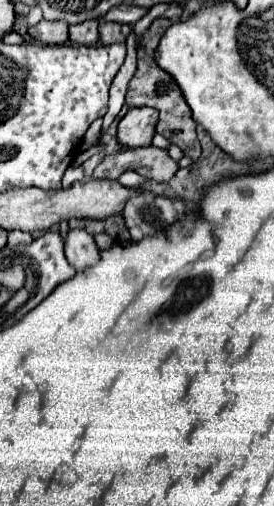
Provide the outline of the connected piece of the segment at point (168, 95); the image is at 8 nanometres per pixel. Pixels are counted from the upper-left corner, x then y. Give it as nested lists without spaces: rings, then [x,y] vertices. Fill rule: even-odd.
[[[159,17],[153,21],[153,25],[143,33],[143,41],[141,47],[137,51],[137,73],[133,75],[133,79],[129,81],[129,89],[127,89],[127,97],[125,97],[125,105],[129,109],[133,107],[155,107],[159,111],[159,123],[157,123],[157,133],[161,133],[165,139],[169,139],[173,145],[179,145],[183,149],[183,153],[187,157],[191,157],[193,161],[199,159],[201,155],[201,145],[197,141],[195,135],[195,121],[191,117],[191,109],[179,89],[179,85],[175,83],[175,79],[163,71],[157,61],[155,61],[155,49],[163,37],[163,33],[167,31],[167,27],[171,25],[169,19]]]

